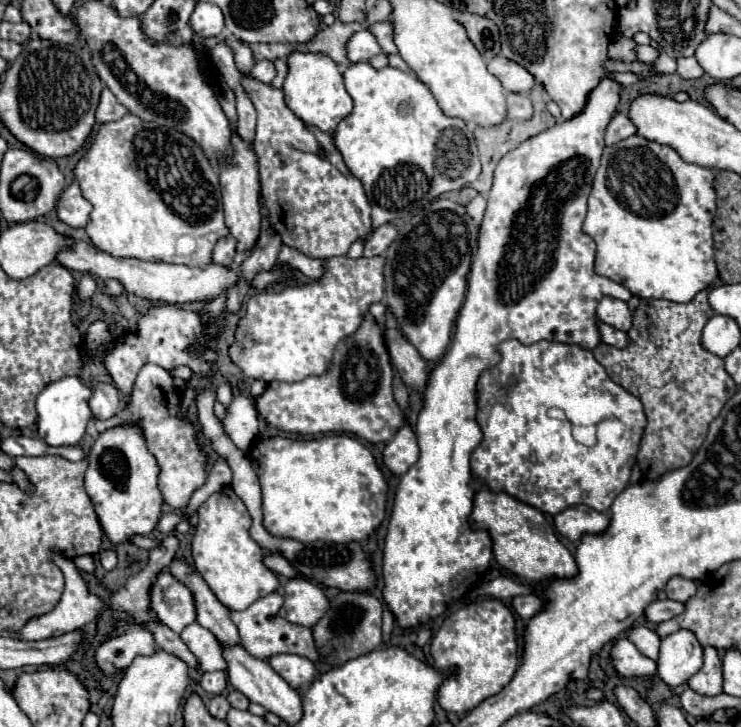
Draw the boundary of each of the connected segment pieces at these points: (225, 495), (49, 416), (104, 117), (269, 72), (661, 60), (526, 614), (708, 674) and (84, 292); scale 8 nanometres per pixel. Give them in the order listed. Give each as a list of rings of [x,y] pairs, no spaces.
[[[223,487],[199,507],[199,525],[191,543],[195,569],[213,593],[217,593],[219,601],[235,611],[247,609],[253,601],[277,591],[279,587],[277,575],[263,563],[271,551],[263,549],[249,537],[249,527],[251,515],[247,513],[247,507],[231,487]]]
[[[63,377],[61,381],[55,381],[51,385],[47,385],[41,395],[37,397],[37,427],[39,427],[39,437],[53,445],[77,445],[79,439],[85,433],[87,421],[91,419],[91,409],[87,399],[91,397],[91,387],[87,387],[81,377]]]
[[[105,87],[101,93],[101,101],[97,107],[97,121],[99,123],[109,123],[109,121],[119,121],[123,115],[127,115],[127,107],[123,107],[115,95]]]
[[[263,59],[263,61],[257,61],[257,65],[251,69],[249,75],[251,75],[253,79],[261,81],[261,83],[271,83],[273,77],[275,77],[275,67],[273,67],[271,61]]]
[[[651,41],[651,47],[659,51],[659,57],[653,61],[653,69],[655,69],[657,73],[661,73],[661,75],[667,75],[667,73],[675,73],[675,69],[677,69],[675,61],[673,61],[671,57],[667,57],[667,55],[665,55],[665,53],[659,49],[659,45],[657,45],[655,41]]]
[[[535,593],[519,595],[513,599],[513,607],[521,615],[521,619],[531,619],[533,615],[537,615],[543,609],[543,599]]]
[[[705,647],[705,663],[703,667],[689,679],[689,689],[699,695],[715,697],[723,693],[723,679],[721,679],[721,659],[715,649]]]
[[[89,274],[83,275],[77,286],[77,292],[81,299],[81,303],[85,303],[96,289],[97,285],[95,280]]]

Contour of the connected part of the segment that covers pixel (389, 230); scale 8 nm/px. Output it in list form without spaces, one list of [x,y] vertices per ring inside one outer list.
[[[391,223],[381,225],[379,229],[373,231],[371,239],[365,243],[365,257],[375,257],[375,255],[385,255],[387,247],[395,241],[397,237],[397,227]]]

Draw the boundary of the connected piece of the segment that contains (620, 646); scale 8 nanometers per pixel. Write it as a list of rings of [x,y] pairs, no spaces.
[[[619,639],[611,651],[613,665],[623,677],[651,677],[657,673],[657,663],[637,651],[629,639]]]

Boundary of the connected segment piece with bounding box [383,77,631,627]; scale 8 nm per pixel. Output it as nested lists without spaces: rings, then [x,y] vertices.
[[[605,79],[599,81],[597,89],[589,95],[589,105],[585,113],[573,117],[573,121],[563,121],[547,131],[527,139],[517,149],[509,151],[495,169],[493,187],[487,197],[487,209],[481,221],[479,247],[472,257],[471,273],[467,281],[465,303],[459,311],[455,323],[455,335],[449,351],[437,363],[429,377],[423,409],[417,419],[417,441],[419,441],[419,461],[409,467],[401,477],[395,491],[395,505],[387,527],[385,551],[383,551],[383,597],[387,607],[393,611],[401,627],[417,627],[429,623],[433,617],[445,613],[449,599],[459,599],[471,589],[481,575],[487,571],[493,557],[493,543],[487,531],[473,531],[469,525],[469,515],[473,509],[473,497],[477,493],[477,483],[471,477],[469,459],[471,453],[481,443],[481,429],[475,421],[477,413],[477,377],[489,365],[499,361],[497,345],[505,339],[517,339],[525,345],[537,341],[559,341],[575,343],[585,349],[595,349],[601,343],[601,335],[595,325],[595,307],[609,295],[621,301],[629,301],[631,293],[593,271],[595,263],[595,241],[581,231],[587,197],[593,187],[593,177],[603,155],[603,135],[619,105],[619,83]]]

